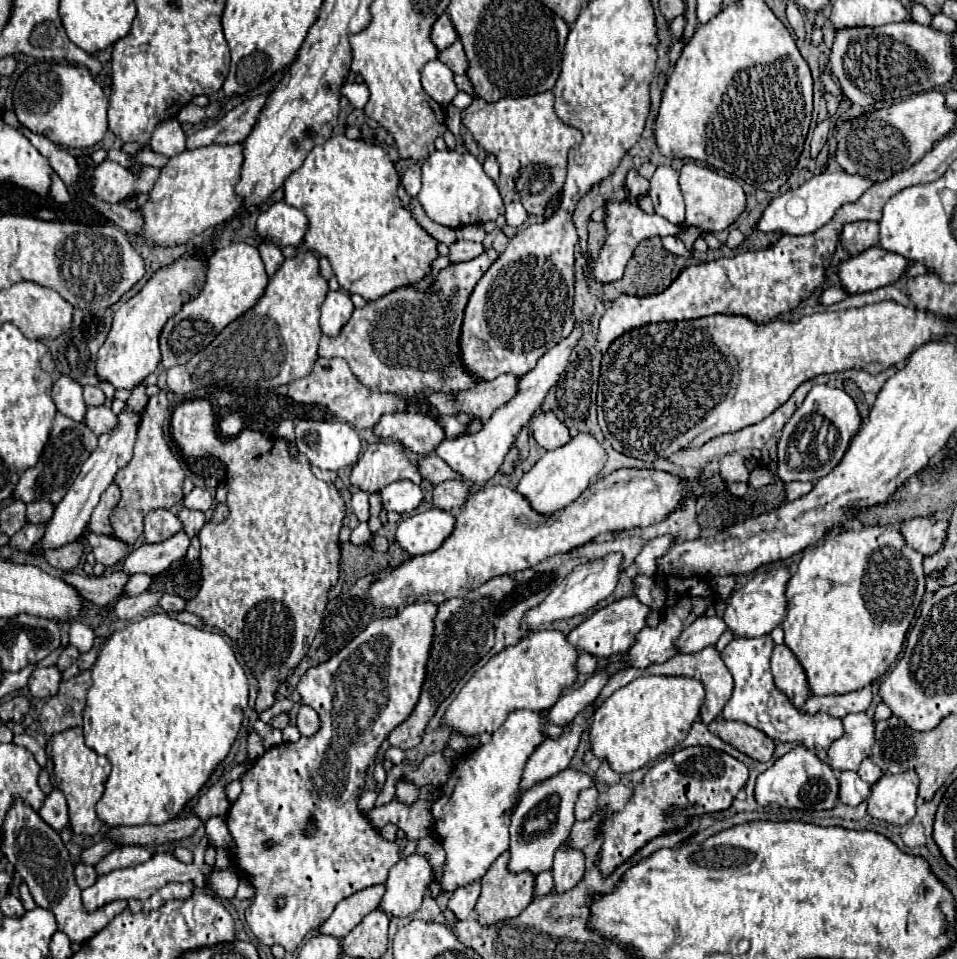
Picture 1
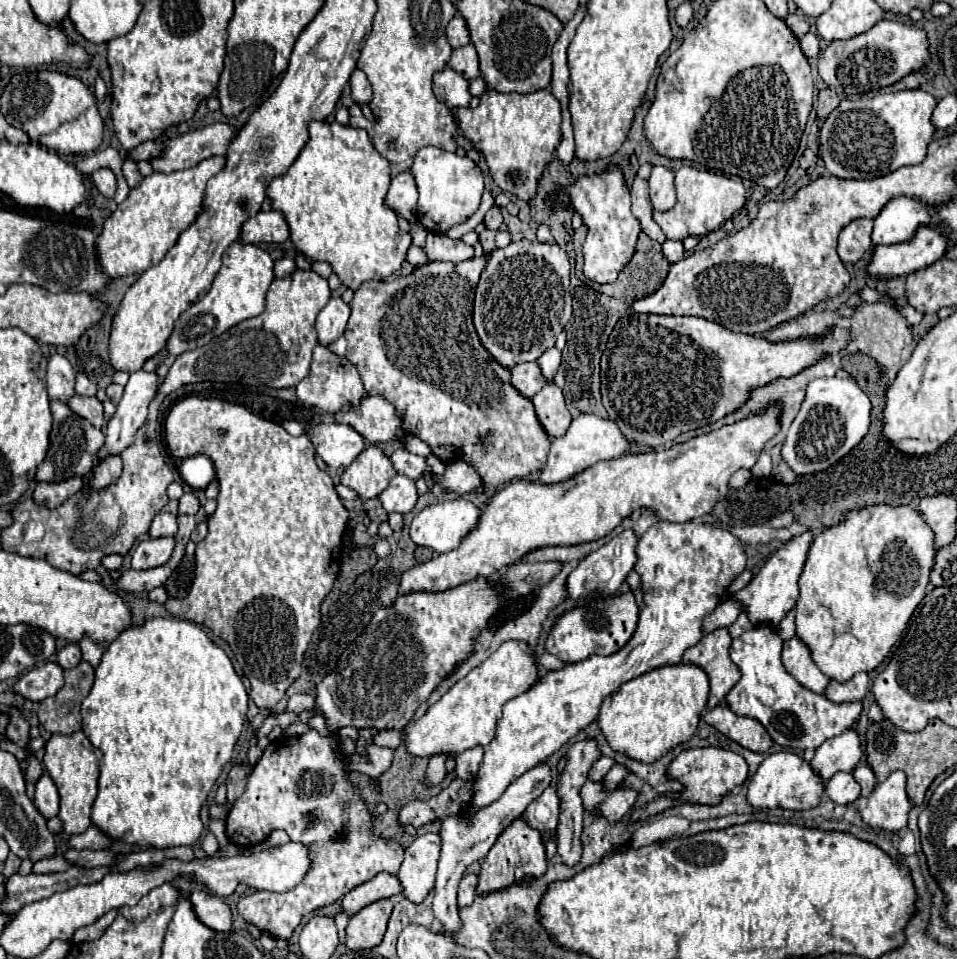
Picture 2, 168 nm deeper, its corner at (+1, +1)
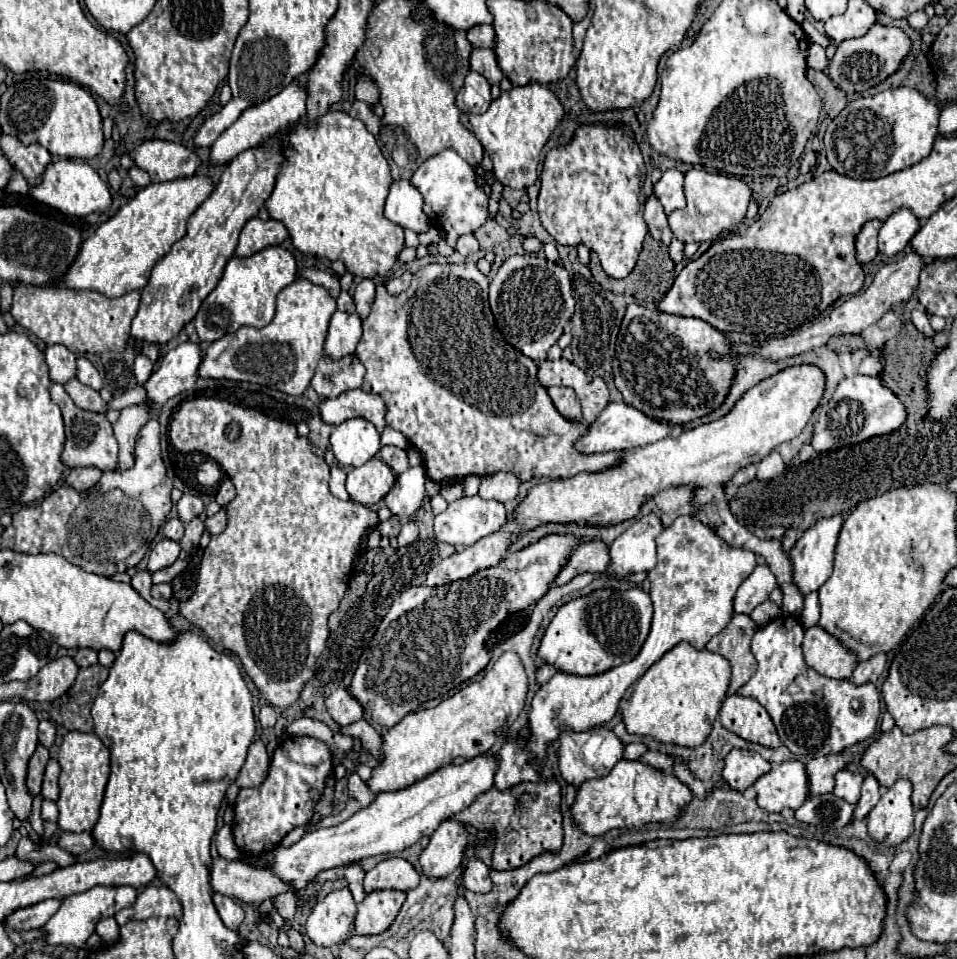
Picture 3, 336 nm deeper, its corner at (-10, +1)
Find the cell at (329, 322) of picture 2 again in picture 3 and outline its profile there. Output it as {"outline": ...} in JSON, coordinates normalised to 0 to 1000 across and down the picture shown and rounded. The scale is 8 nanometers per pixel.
{"outline":[[[350,323],[344,334],[344,346],[340,355],[340,369],[346,373],[358,373],[371,367],[377,352],[377,332],[375,327],[365,327]]]}

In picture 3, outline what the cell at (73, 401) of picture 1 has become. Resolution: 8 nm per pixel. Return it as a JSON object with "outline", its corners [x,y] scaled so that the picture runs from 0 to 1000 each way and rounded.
{"outline":[[[64,359],[49,361],[47,375],[49,375],[55,398],[70,400],[74,394],[78,394],[78,390],[80,390],[80,382],[78,382],[80,371],[74,365],[70,365],[68,361],[64,361]]]}

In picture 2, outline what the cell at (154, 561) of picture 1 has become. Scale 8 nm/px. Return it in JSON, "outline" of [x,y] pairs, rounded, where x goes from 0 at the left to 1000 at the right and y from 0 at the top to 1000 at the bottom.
{"outline":[[[163,561],[163,563],[148,563],[138,580],[140,594],[157,594],[176,586],[182,574],[182,561]]]}

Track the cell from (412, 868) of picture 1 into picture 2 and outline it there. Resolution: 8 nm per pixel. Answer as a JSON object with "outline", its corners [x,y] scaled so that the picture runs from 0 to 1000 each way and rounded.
{"outline":[[[447,868],[443,872],[435,872],[433,878],[422,886],[422,899],[416,909],[416,916],[426,938],[441,941],[454,926],[460,882],[462,882],[460,870]]]}

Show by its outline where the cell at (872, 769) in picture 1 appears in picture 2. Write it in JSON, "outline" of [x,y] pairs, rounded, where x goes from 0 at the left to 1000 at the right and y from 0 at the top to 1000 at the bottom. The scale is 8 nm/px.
{"outline":[[[907,797],[894,799],[894,801],[892,801],[892,811],[894,811],[894,815],[897,815],[899,822],[901,822],[899,830],[909,830],[909,826],[911,826],[913,820],[915,820],[915,811],[913,811],[911,801],[909,801]]]}

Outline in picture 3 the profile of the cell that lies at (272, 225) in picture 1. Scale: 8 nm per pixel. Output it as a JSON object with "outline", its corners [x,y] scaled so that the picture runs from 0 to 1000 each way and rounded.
{"outline":[[[262,227],[252,240],[246,267],[262,267],[275,259],[292,257],[300,248],[302,248],[302,242],[296,231],[285,229],[285,227],[281,227],[281,229]]]}

